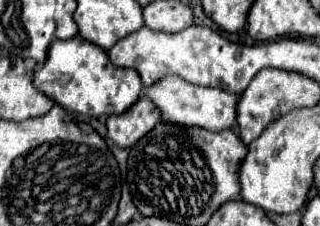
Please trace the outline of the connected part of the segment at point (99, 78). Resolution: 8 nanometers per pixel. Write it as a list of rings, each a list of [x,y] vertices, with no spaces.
[[[80,36],[70,40],[56,40],[50,46],[46,64],[34,74],[34,86],[56,100],[66,110],[84,116],[110,116],[126,112],[142,92],[142,82],[136,70],[116,68],[108,60],[108,52],[94,46]]]

